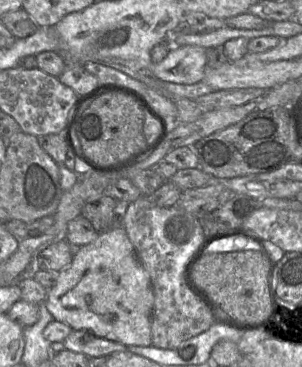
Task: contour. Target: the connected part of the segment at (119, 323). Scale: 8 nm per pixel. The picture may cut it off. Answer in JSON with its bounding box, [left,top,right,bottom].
[45,227,154,347]

